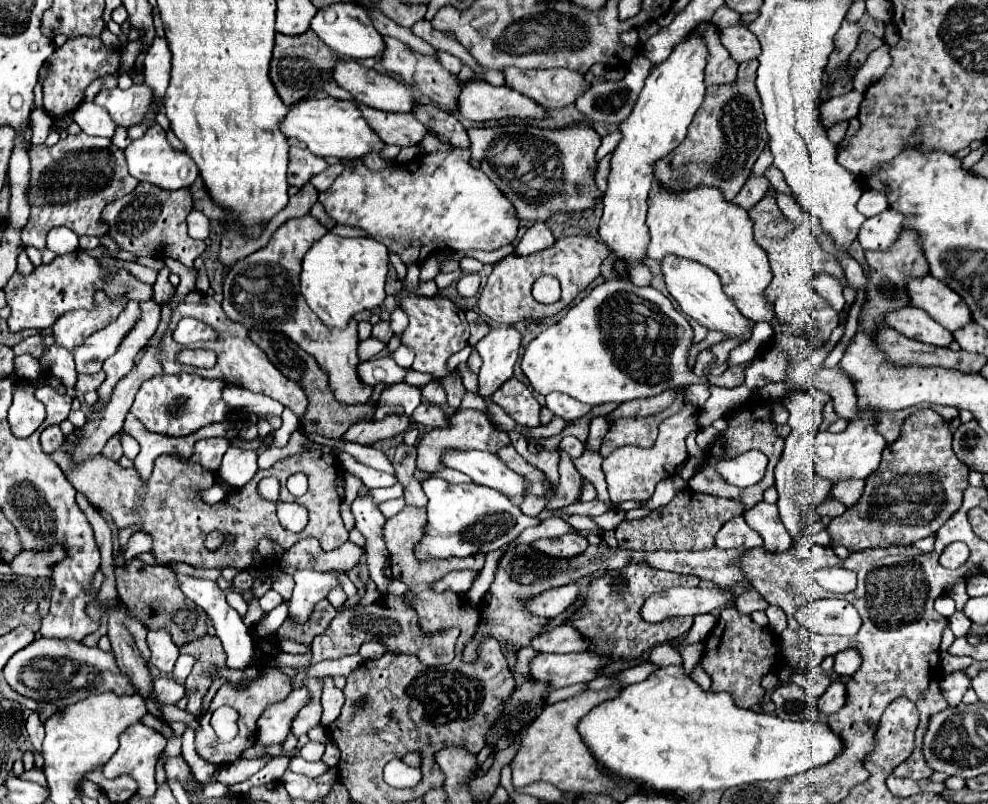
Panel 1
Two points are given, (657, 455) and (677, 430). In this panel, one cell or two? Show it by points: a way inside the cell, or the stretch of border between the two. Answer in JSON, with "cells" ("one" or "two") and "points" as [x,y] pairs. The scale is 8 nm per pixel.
{"cells":"one","points":[[668,445]]}

